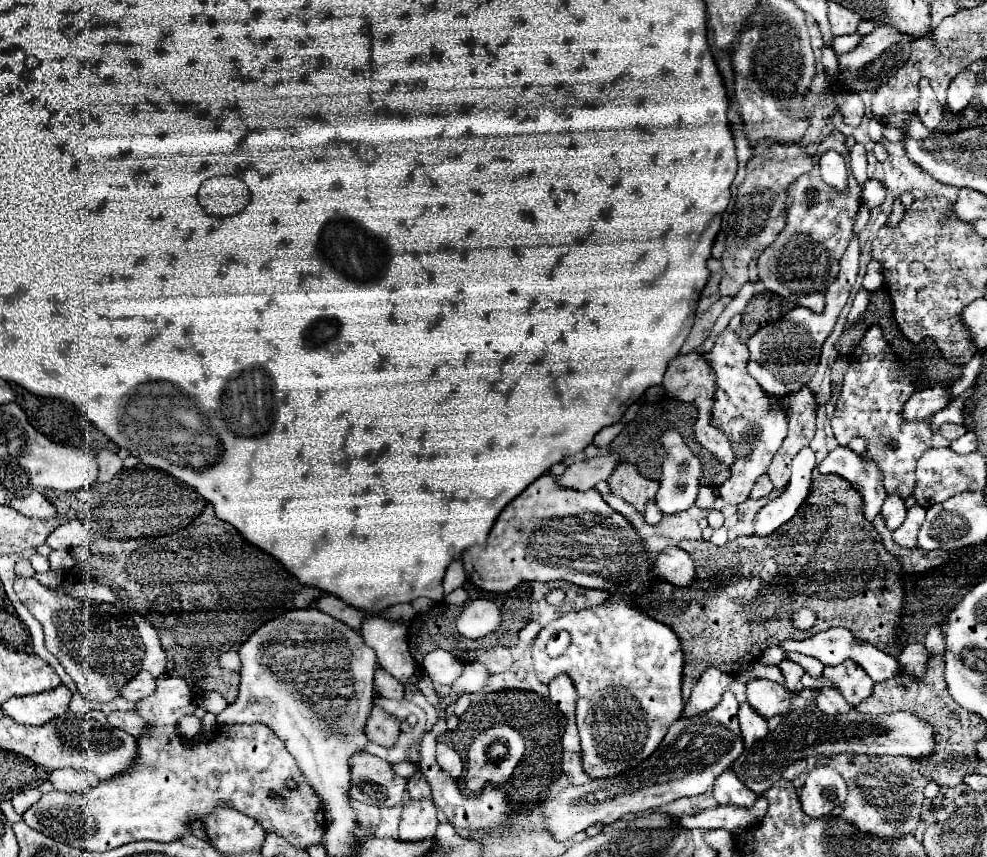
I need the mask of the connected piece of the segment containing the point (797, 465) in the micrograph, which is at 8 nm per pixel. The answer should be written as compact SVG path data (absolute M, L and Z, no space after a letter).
M801 449L795 459L793 459L793 477L785 491L769 501L755 517L755 535L771 535L777 531L783 523L787 523L797 509L805 503L809 491L811 491L811 481L813 481L813 469L815 469L815 453L811 449Z

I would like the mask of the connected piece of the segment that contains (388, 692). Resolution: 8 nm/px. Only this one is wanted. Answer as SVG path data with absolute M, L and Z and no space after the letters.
M379 669L379 671L375 673L375 687L377 687L377 691L379 691L381 697L397 699L397 701L403 699L403 685L401 685L397 679L393 679L393 677L391 677L387 671L383 671L383 669Z

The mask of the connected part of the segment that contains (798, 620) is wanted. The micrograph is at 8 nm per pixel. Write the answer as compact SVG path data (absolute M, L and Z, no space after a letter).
M801 607L797 613L793 613L793 625L799 629L811 629L811 625L815 625L815 613L807 607Z

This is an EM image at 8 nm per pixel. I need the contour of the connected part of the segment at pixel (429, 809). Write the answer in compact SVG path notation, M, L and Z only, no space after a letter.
M431 799L421 801L407 801L403 805L401 823L399 823L399 837L403 841L421 841L435 835L439 821L437 811Z

